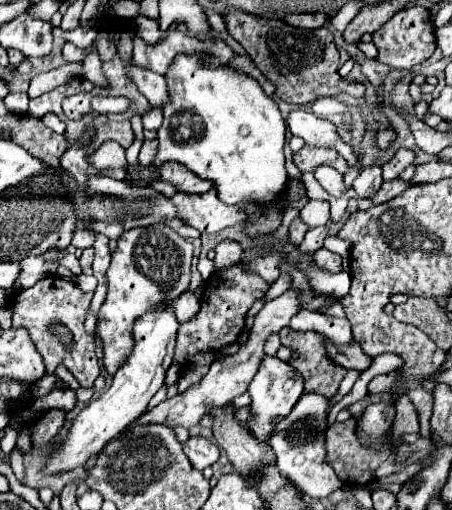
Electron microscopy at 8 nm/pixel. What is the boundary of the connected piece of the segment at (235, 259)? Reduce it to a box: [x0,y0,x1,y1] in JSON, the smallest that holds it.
[215,241,241,269]

